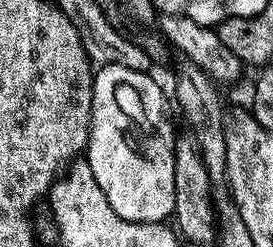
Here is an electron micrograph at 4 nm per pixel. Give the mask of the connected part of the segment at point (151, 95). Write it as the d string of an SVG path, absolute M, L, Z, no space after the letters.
M108 63L99 66L94 71L94 88L92 89L92 121L90 122L90 139L86 142L84 152L85 162L89 163L92 169L92 177L96 177L96 185L104 189L104 197L108 197L108 205L124 221L129 223L160 223L169 220L174 214L174 186L176 185L176 161L174 160L174 140L176 130L174 123L170 120L170 107L166 104L166 95L162 87L153 79L153 74L136 69L128 69L124 65Z

